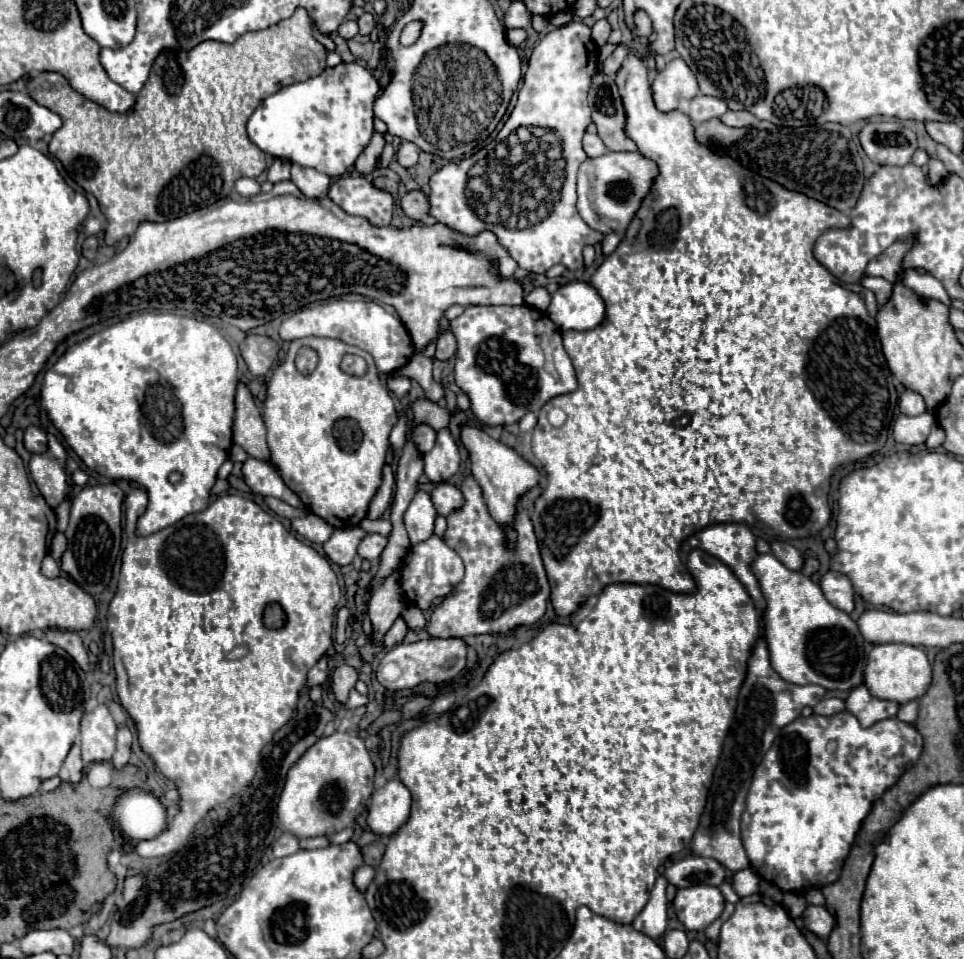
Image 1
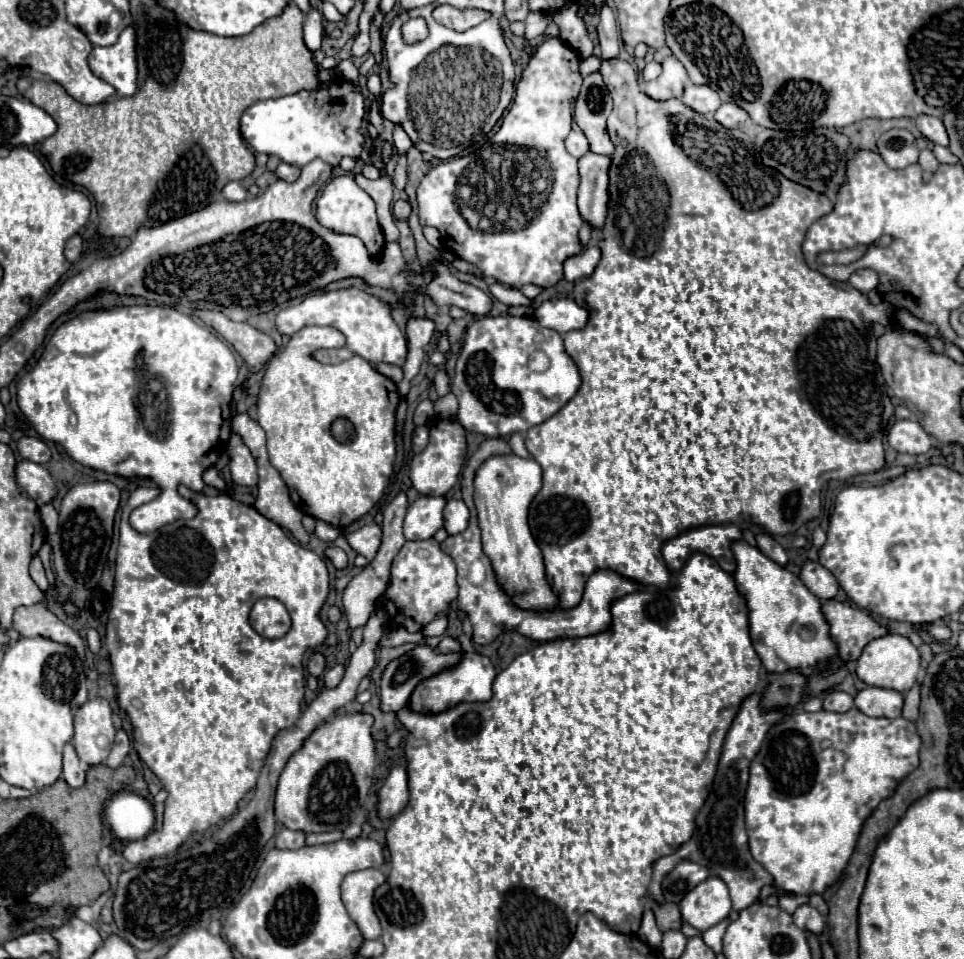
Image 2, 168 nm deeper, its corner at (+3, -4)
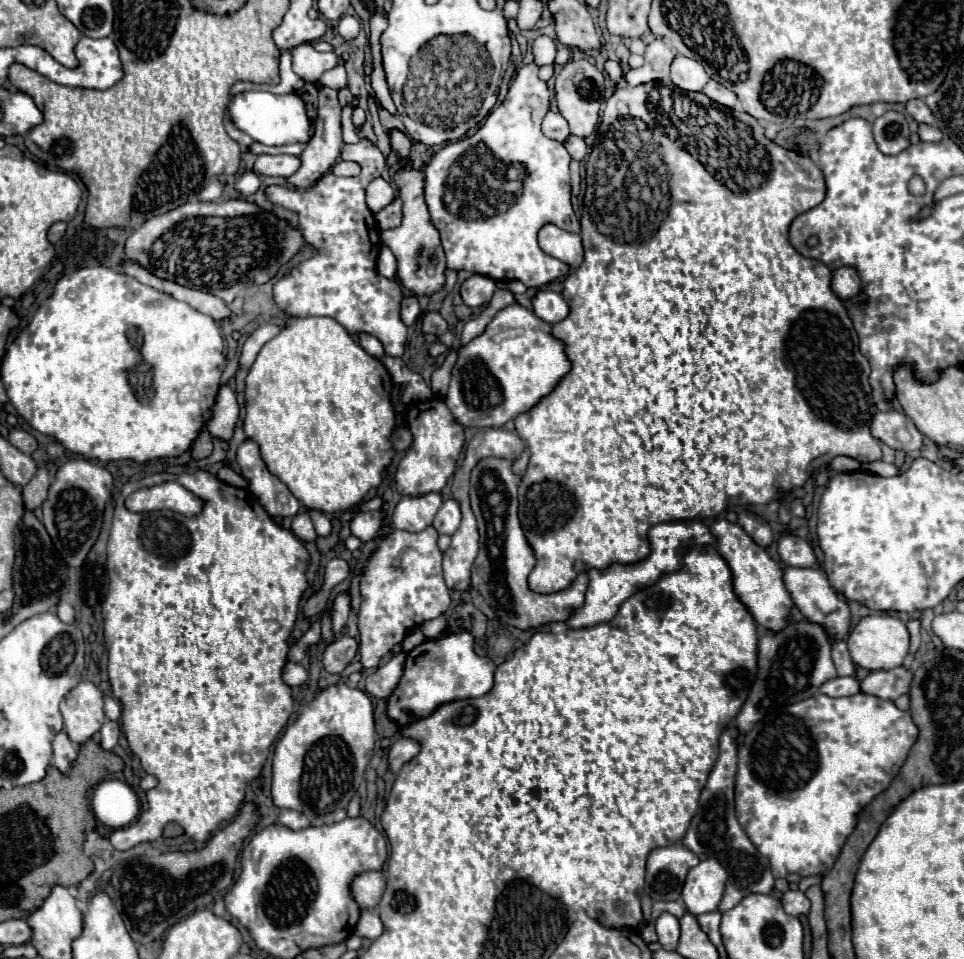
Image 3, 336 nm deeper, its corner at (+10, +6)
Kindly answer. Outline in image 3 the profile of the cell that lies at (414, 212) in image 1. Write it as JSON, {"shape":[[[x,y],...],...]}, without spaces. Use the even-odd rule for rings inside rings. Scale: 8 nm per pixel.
{"shape":[[[396,198],[392,204],[388,204],[386,208],[382,208],[380,212],[376,212],[374,220],[376,220],[376,224],[378,224],[380,230],[396,228],[402,222],[402,204],[400,204],[400,200]]]}

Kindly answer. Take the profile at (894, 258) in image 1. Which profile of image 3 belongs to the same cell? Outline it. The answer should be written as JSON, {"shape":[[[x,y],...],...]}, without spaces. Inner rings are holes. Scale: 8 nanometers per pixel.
{"shape":[[[836,268],[832,272],[830,288],[842,300],[854,298],[860,292],[860,278],[856,276],[854,268]]]}

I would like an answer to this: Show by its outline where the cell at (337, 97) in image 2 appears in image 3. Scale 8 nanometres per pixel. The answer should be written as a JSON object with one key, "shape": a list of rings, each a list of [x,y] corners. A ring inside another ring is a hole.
{"shape":[[[246,90],[230,98],[228,116],[238,130],[246,132],[252,140],[266,146],[308,142],[314,134],[314,124],[308,120],[304,100],[298,94],[272,94],[268,90]]]}

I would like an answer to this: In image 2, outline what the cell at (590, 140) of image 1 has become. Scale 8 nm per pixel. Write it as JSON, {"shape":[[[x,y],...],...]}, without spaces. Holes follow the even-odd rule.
{"shape":[[[575,128],[575,130],[567,136],[565,146],[567,146],[569,154],[573,154],[575,158],[581,158],[581,156],[585,156],[585,154],[589,152],[589,142],[587,142],[585,134],[583,134],[579,128]]]}

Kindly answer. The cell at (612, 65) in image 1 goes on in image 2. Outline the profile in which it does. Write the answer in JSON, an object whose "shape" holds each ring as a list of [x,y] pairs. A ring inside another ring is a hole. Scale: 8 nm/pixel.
{"shape":[[[603,4],[599,10],[599,42],[601,42],[601,58],[603,60],[613,60],[619,58],[621,46],[619,46],[619,32],[617,32],[617,22],[613,10]]]}

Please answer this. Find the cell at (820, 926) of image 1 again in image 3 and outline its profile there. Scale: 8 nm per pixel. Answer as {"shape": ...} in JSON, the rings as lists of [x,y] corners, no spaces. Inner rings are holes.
{"shape":[[[788,890],[782,896],[782,906],[784,912],[788,912],[790,916],[800,916],[810,910],[810,900],[800,890]]]}

